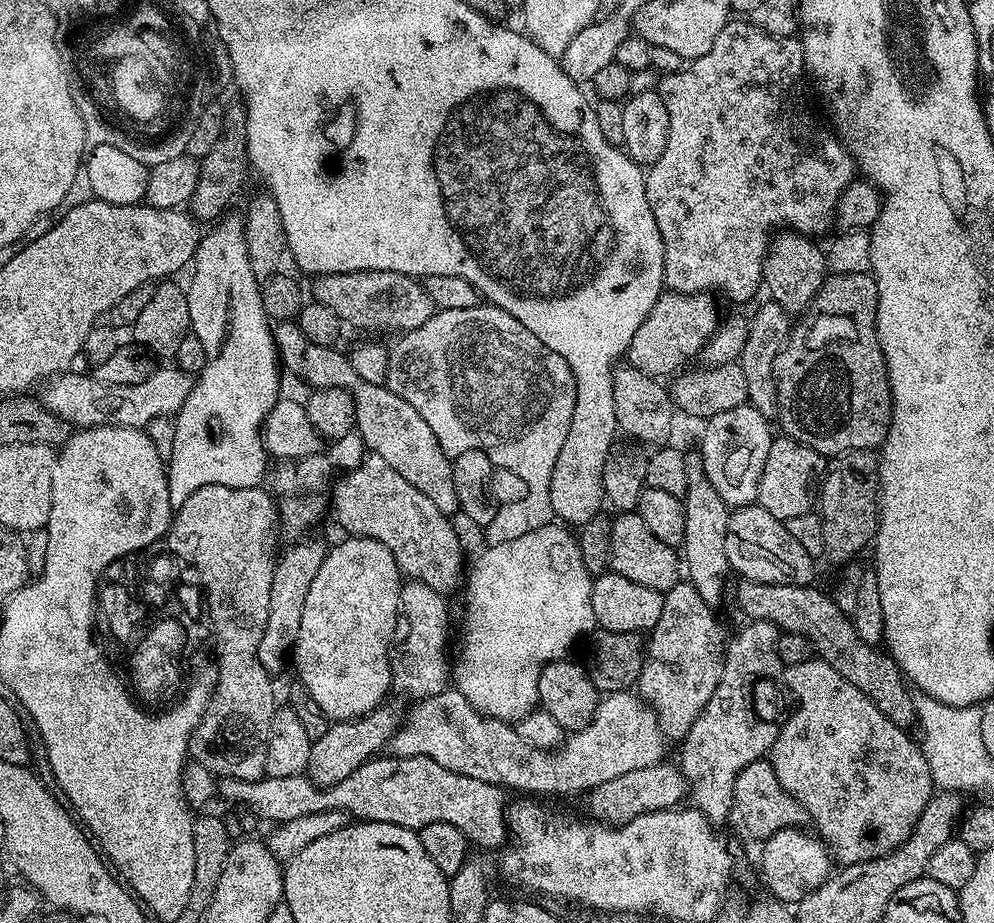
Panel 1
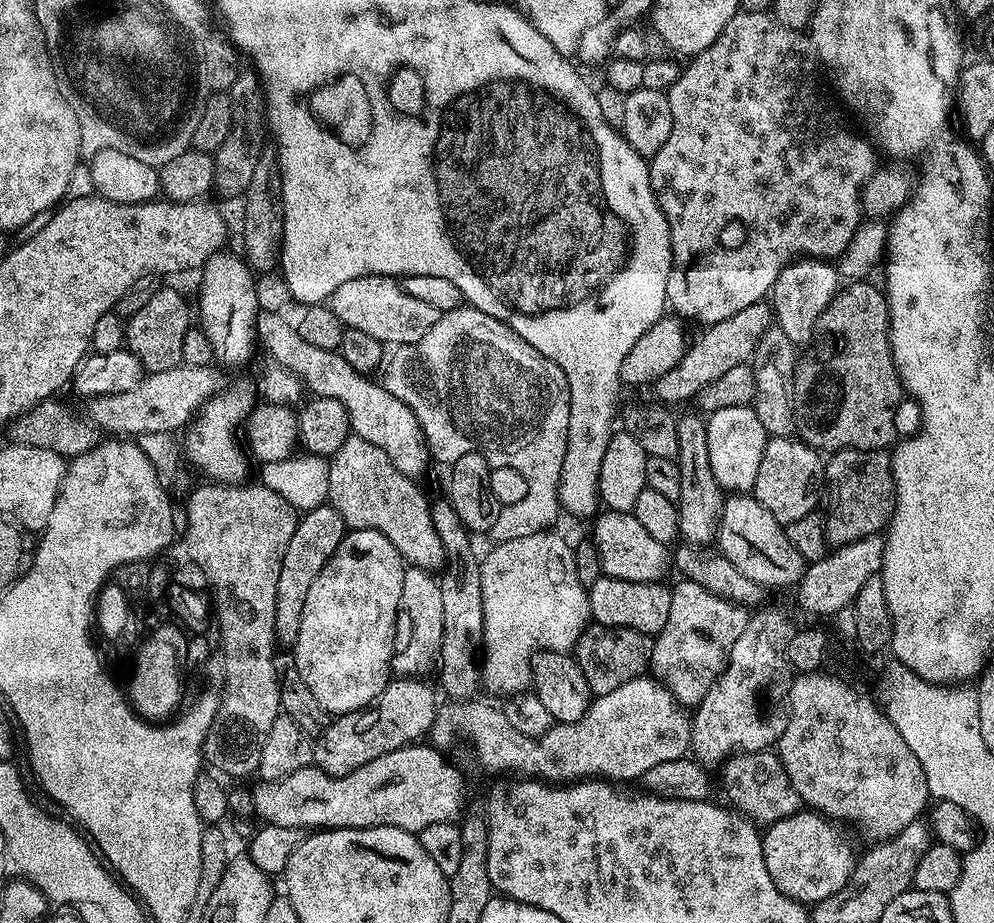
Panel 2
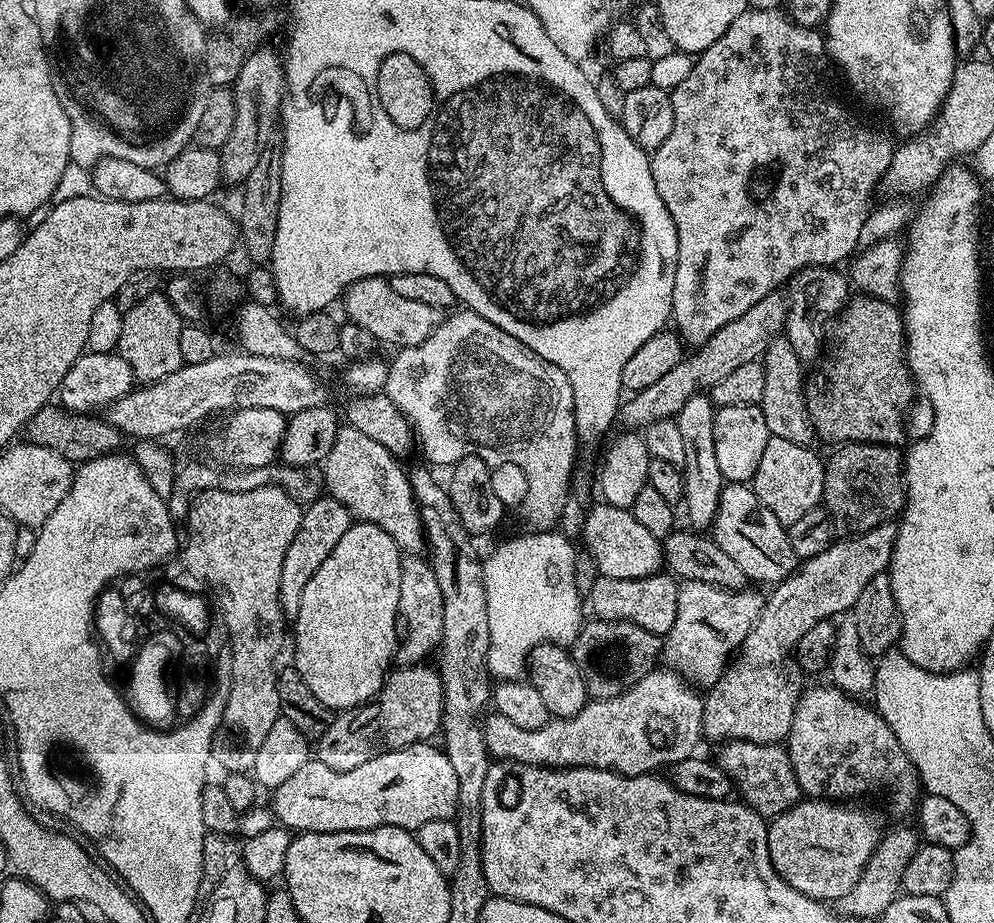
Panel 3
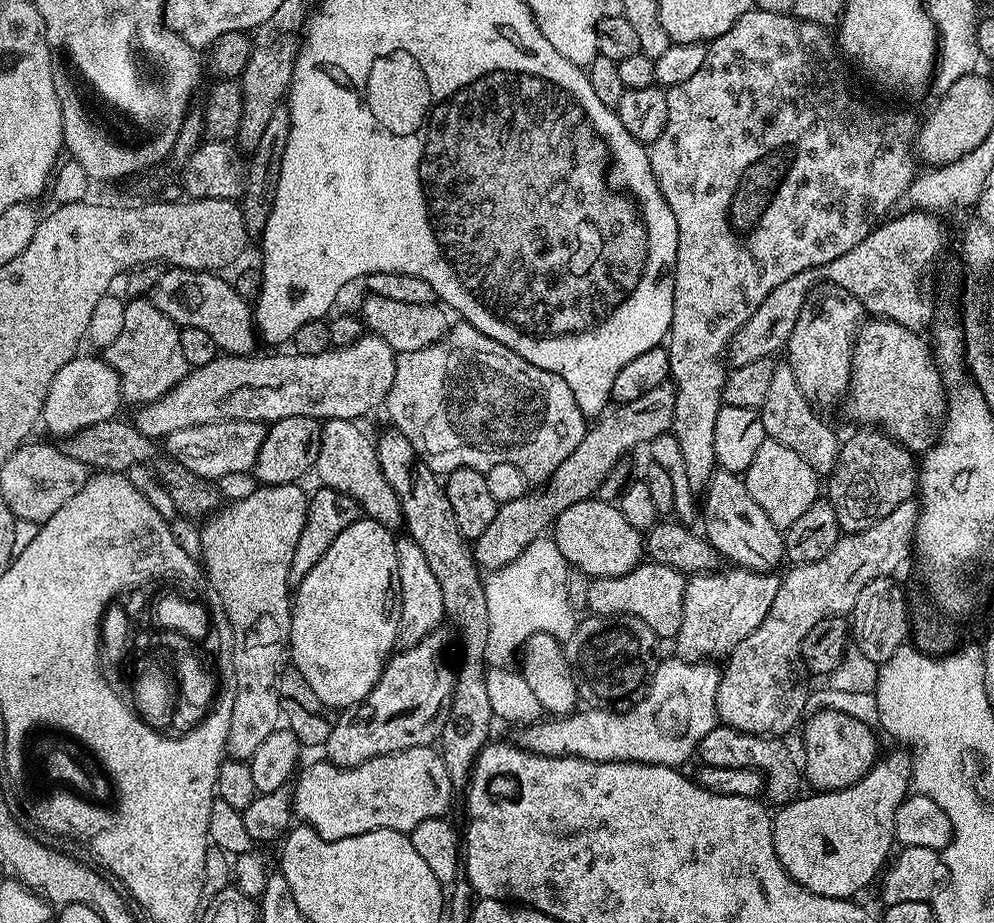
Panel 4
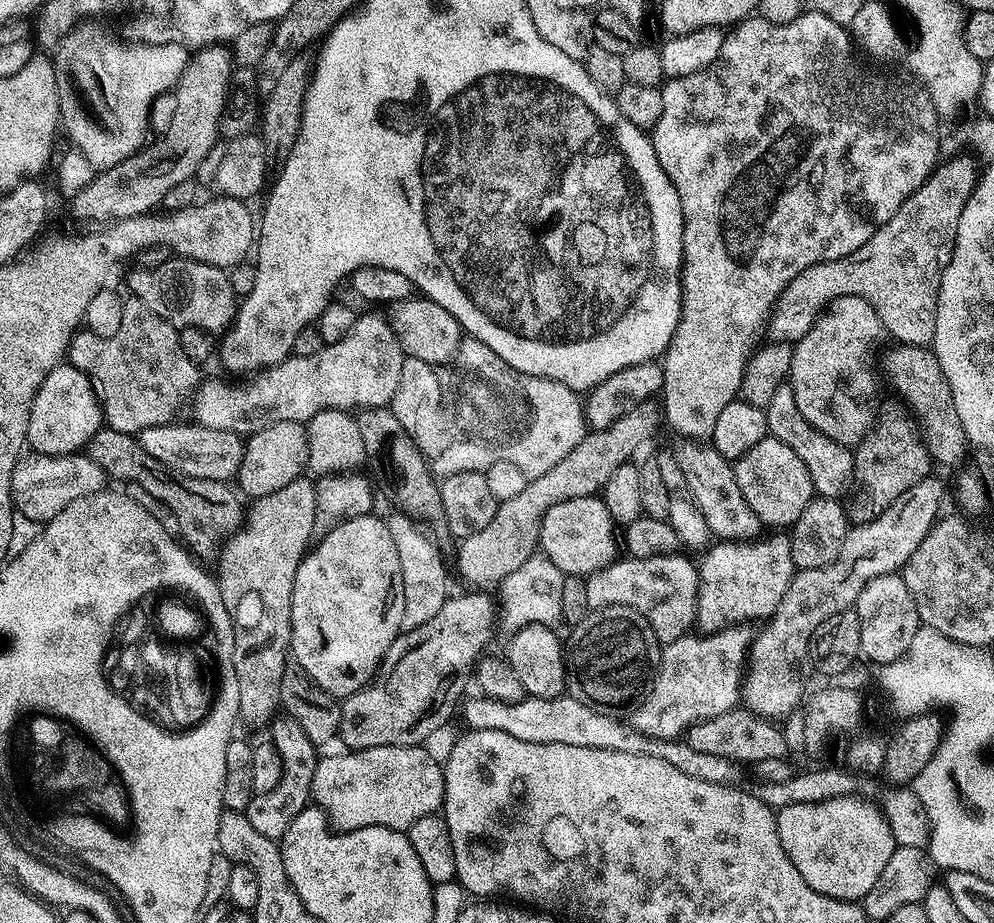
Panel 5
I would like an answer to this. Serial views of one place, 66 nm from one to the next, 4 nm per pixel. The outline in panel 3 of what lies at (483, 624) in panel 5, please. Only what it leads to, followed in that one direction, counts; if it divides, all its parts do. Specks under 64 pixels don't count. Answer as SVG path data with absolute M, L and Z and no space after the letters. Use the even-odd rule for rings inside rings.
M422 663L389 671L378 698L333 715L326 732L315 741L315 759L330 766L330 770L345 772L362 766L362 762L370 762L379 752L397 752L431 741L431 736L442 728L444 687L439 671L428 667L427 663Z

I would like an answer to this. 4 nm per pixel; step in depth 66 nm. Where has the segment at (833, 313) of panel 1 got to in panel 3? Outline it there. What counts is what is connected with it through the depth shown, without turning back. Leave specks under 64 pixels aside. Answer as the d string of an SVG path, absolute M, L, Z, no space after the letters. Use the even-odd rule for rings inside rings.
M856 294L849 299L835 321L840 341L828 361L823 361L824 369L807 377L804 385L804 405L808 407L808 417L812 431L817 437L829 440L832 446L845 444L886 444L899 445L904 436L904 411L912 404L912 395L918 388L908 371L904 323L899 307L875 296Z

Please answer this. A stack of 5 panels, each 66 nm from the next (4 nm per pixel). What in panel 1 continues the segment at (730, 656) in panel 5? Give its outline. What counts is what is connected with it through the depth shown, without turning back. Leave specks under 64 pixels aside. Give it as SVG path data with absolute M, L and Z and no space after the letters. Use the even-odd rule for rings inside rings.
M452 686L436 696L415 703L412 708L412 713L403 717L400 729L386 746L391 755L402 758L434 758L438 766L446 766L446 770L454 770L454 774L466 774L466 778L478 778L478 782L490 782L505 790L513 788L516 792L522 792L518 794L535 794L537 797L576 796L579 792L587 794L594 786L610 782L610 778L630 774L630 770L642 770L642 766L654 766L665 759L666 737L660 731L660 723L632 690L607 693L594 710L594 718L590 718L590 722L578 731L565 735L560 747L551 751L530 746L530 742L523 740L509 721L484 716L477 708L470 706L464 695Z

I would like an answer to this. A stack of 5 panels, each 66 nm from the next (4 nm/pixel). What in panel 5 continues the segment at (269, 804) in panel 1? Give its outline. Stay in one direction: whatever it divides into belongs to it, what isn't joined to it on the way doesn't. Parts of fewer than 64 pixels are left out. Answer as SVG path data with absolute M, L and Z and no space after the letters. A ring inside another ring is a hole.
M374 746L361 752L341 751L341 756L321 755L316 762L310 800L324 812L336 832L353 832L366 826L407 830L418 818L439 813L444 803L444 770L424 746Z

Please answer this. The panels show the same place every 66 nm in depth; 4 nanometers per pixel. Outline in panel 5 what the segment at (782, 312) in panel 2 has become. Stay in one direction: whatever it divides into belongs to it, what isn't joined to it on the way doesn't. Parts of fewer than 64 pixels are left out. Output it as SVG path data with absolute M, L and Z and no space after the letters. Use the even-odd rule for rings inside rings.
M843 296L828 303L793 347L787 383L794 390L794 402L798 402L802 418L834 442L855 446L874 423L872 347L880 336L880 319L874 314L874 306L857 296Z

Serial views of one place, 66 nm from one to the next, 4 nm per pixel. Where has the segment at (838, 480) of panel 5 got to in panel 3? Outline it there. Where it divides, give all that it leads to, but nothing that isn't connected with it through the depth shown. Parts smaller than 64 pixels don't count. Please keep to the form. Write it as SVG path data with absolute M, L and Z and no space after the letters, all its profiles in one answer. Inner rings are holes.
M778 335L768 343L762 363L766 374L766 386L762 386L762 398L758 406L762 410L762 418L766 418L769 436L811 445L814 433L808 417L808 407L804 405L805 365L798 358L798 354L794 354L794 346L790 346L787 335Z

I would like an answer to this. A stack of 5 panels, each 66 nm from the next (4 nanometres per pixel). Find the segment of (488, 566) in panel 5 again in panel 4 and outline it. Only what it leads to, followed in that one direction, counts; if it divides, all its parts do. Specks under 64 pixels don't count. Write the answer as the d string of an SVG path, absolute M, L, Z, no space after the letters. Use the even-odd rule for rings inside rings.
M665 382L654 386L650 394L642 394L642 398L634 398L634 402L616 404L611 410L605 411L595 421L596 424L585 431L582 442L574 446L570 458L554 470L549 480L535 490L530 490L522 498L514 498L514 502L506 502L497 507L490 526L482 530L482 534L474 541L474 557L477 565L484 570L495 570L514 562L530 542L541 539L544 532L553 527L556 517L562 514L574 502L593 499L596 492L608 480L608 475L616 468L616 463L627 452L636 447L647 446L654 438L669 431L674 418L674 398L676 389L671 383Z

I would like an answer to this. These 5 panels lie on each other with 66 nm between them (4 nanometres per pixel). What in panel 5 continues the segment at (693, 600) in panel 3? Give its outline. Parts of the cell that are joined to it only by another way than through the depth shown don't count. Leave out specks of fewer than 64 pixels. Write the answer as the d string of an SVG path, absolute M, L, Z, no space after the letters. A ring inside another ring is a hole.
M784 534L757 542L716 542L698 560L700 581L696 598L695 627L701 633L721 632L724 628L747 625L747 620L767 621L778 610L786 586L798 569L792 562L790 542Z

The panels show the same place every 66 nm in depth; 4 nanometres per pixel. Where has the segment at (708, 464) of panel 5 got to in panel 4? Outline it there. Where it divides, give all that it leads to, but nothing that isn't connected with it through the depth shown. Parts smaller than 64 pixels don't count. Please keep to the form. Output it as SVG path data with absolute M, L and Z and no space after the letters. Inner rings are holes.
M723 470L714 473L702 493L702 516L703 519L704 516L708 519L702 529L703 535L713 544L725 561L755 572L772 572L780 563L785 563L784 532L776 528L774 522L766 518L766 510L762 510L762 506L758 506L758 502L750 498L750 490L746 490L743 479L737 473Z

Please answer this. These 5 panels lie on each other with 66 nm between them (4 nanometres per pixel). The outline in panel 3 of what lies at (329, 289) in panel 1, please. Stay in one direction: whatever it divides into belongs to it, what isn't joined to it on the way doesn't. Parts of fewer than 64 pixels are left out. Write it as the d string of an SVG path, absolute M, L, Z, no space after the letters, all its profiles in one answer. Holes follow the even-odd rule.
M382 276L362 278L351 284L342 297L343 304L344 312L348 315L345 317L351 323L370 330L370 334L374 334L374 338L381 345L393 344L393 349L396 350L413 348L426 342L426 338L434 334L442 319L441 309L414 302L411 298L402 298L402 294L396 293L391 283Z

